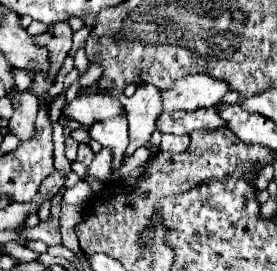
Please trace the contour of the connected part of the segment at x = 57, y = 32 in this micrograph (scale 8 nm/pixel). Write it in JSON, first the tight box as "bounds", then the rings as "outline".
{"bounds":[34,22,72,76],"outline":[[[60,22],[60,24],[54,24],[52,28],[48,28],[48,32],[34,36],[34,40],[36,40],[36,44],[48,48],[50,62],[52,62],[50,74],[54,76],[58,72],[58,68],[62,68],[62,62],[72,48],[72,28],[68,26],[68,22]]]}

